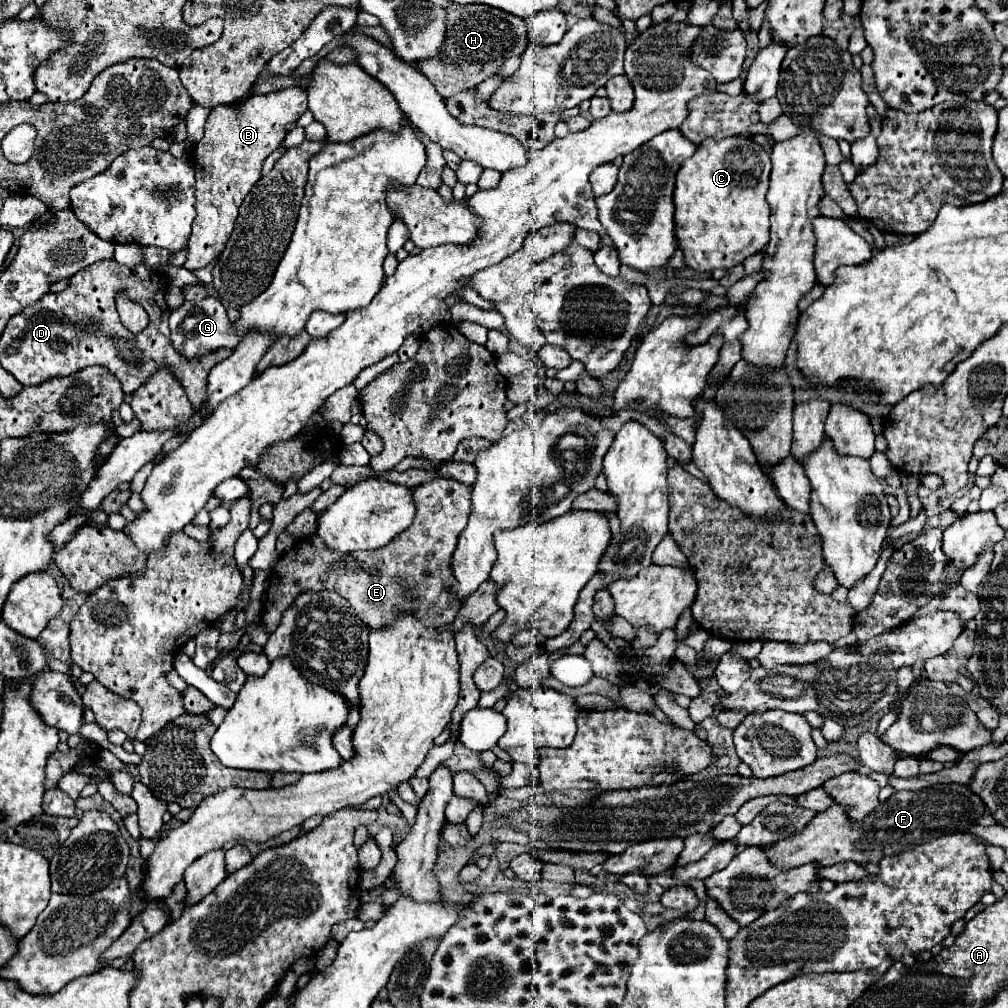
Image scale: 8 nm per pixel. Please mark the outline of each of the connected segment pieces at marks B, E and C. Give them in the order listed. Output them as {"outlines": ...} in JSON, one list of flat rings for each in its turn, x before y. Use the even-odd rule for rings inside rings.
{"outlines":[[[286,87,266,95,254,95,242,113,234,113,230,105,218,105,212,109,206,131,200,143,194,145,194,169,196,169,196,219,192,223,192,235,188,241,186,269,196,271,218,259,238,217,242,199,250,193,256,181,262,177,264,159,280,147,286,137,286,125,298,121,308,109,306,91,302,87]],[[440,479,428,481,414,489,416,517,412,525,394,541,374,551,338,553,328,549,318,535,300,539,274,565,268,599,262,611,262,625,272,633,282,619,282,613,306,591,334,591,342,595,360,617,362,625,372,631,392,625,400,611,412,613,426,627,442,627,454,621,460,603,450,595,450,557,458,533,466,527,470,513,470,485]],[[742,137,726,139,706,139,698,145,696,153,682,163,676,175,674,189,674,223,676,223,676,241,684,251,684,261,696,273,712,273,714,269,730,269,738,263,744,263,750,255,760,253,768,245,770,237,770,207,766,205,770,177,770,155,754,141]]]}

